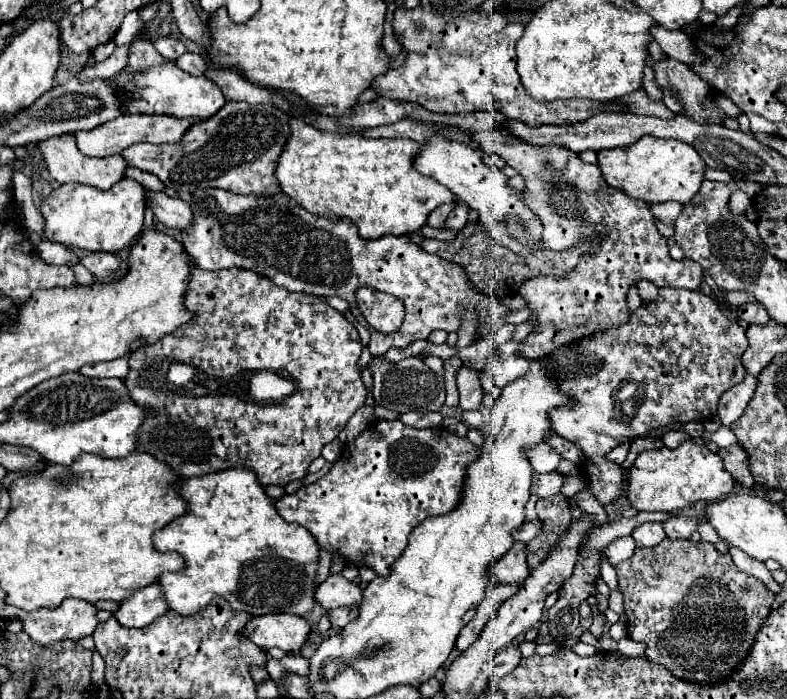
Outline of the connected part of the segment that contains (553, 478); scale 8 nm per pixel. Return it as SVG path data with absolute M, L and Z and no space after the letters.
M551 471L551 473L533 473L533 483L531 483L531 493L537 495L537 497L551 497L551 495L557 495L561 485L563 485L563 479L565 475L557 473L557 471Z

